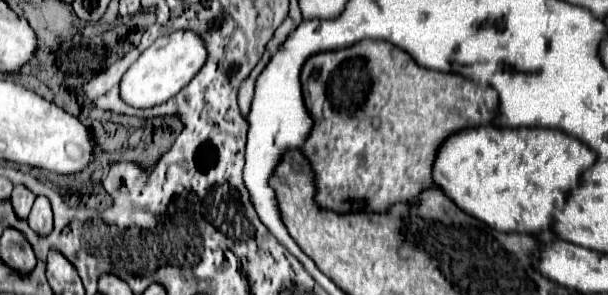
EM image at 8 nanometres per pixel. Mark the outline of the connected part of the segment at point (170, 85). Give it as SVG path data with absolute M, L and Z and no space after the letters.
M174 32L170 36L158 38L150 48L146 48L140 58L126 70L120 82L120 98L138 110L154 108L176 96L204 66L206 50L204 42L194 32Z

